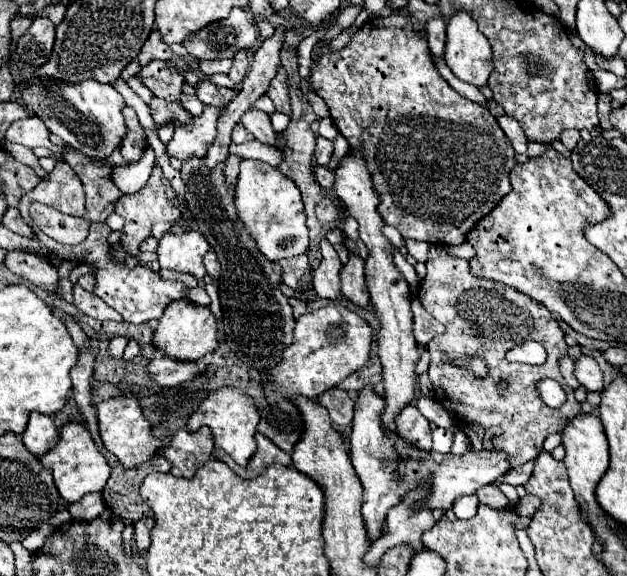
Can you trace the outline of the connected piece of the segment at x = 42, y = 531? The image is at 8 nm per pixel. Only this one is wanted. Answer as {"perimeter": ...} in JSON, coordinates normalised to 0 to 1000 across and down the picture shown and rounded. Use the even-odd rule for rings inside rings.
{"perimeter":[[[70,908],[70,911],[64,911],[54,925],[48,925],[38,939],[35,939],[35,946],[45,953],[45,957],[64,957],[64,950],[70,950],[70,936],[77,936],[77,929],[83,929],[83,915],[77,911],[77,908]]]}

